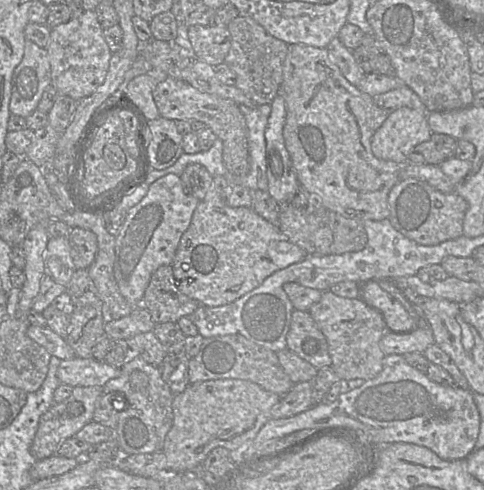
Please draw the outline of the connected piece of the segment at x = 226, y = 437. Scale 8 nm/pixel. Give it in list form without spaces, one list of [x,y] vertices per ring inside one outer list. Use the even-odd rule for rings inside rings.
[[[243,379],[190,383],[183,392],[174,395],[172,400],[172,426],[162,447],[166,457],[166,473],[194,473],[215,447],[232,451],[252,440],[271,419],[270,410],[280,399],[280,395]]]

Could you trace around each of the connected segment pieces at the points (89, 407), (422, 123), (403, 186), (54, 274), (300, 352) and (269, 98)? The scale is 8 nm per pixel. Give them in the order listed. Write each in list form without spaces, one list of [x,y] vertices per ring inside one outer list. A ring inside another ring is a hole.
[[[76,386],[71,395],[60,403],[54,403],[41,417],[34,437],[31,453],[37,461],[56,455],[63,442],[92,421],[96,401],[102,394],[100,386]]]
[[[408,107],[395,110],[372,137],[374,156],[400,165],[407,164],[413,149],[431,138],[427,113]]]
[[[416,178],[399,181],[389,192],[389,221],[406,238],[423,246],[435,246],[463,235],[468,203],[456,193],[444,194]]]
[[[67,237],[49,238],[44,251],[44,273],[56,283],[67,287],[75,271]]]
[[[308,311],[292,313],[287,348],[320,370],[332,365],[327,340]]]
[[[238,16],[227,28],[231,36],[231,46],[224,64],[236,74],[236,87],[250,98],[255,106],[271,106],[274,98],[280,93],[283,65],[289,45],[268,34],[250,17]]]

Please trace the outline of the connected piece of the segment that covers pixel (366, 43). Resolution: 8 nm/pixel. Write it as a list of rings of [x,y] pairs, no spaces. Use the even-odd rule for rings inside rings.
[[[366,34],[361,44],[352,51],[352,54],[365,74],[396,76],[389,55],[374,34]]]

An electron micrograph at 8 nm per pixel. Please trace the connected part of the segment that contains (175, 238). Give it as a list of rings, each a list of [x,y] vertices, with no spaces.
[[[168,174],[149,185],[144,198],[132,207],[115,237],[113,274],[119,292],[131,305],[142,305],[152,274],[160,266],[171,266],[180,239],[189,228],[199,200],[185,194],[181,178]]]

